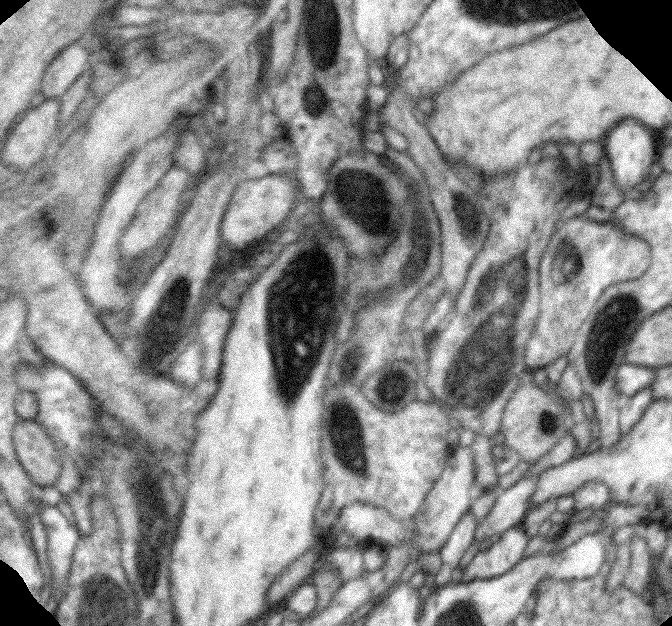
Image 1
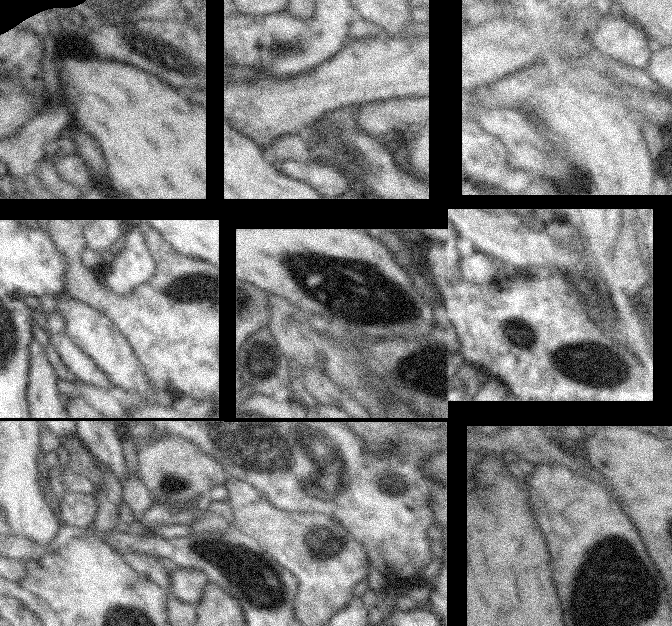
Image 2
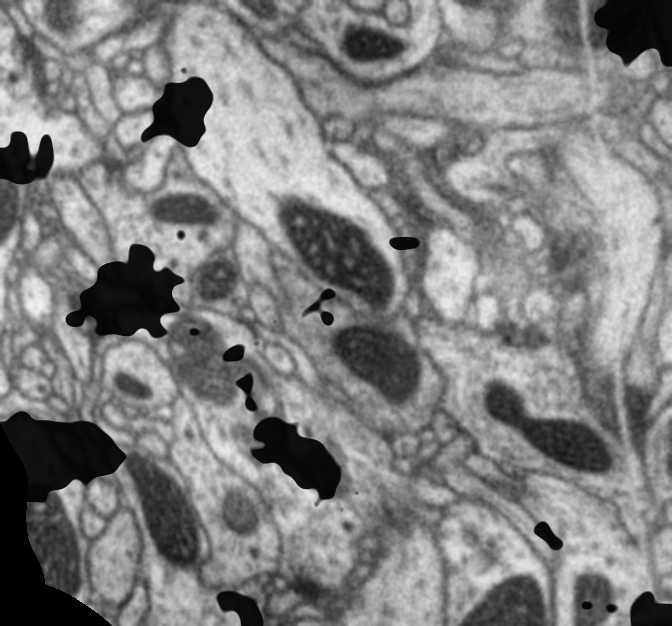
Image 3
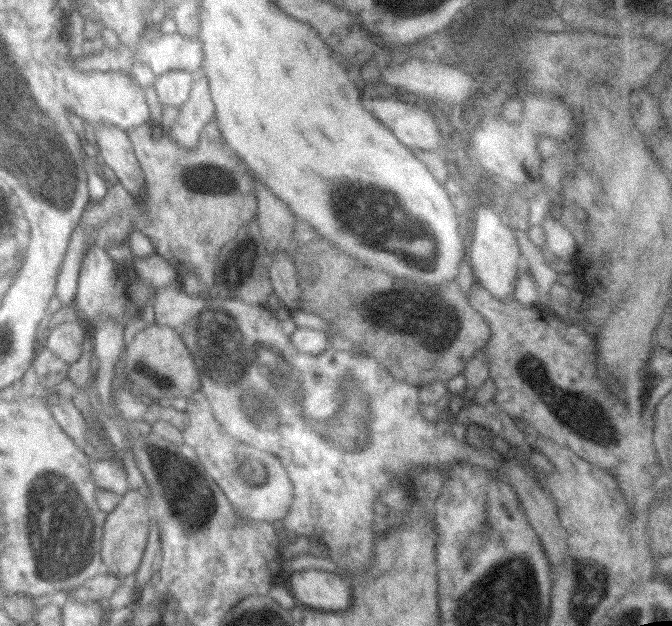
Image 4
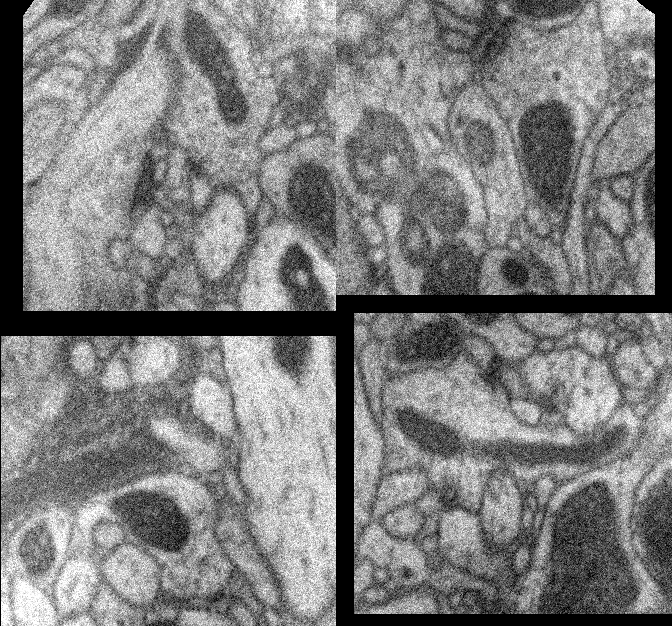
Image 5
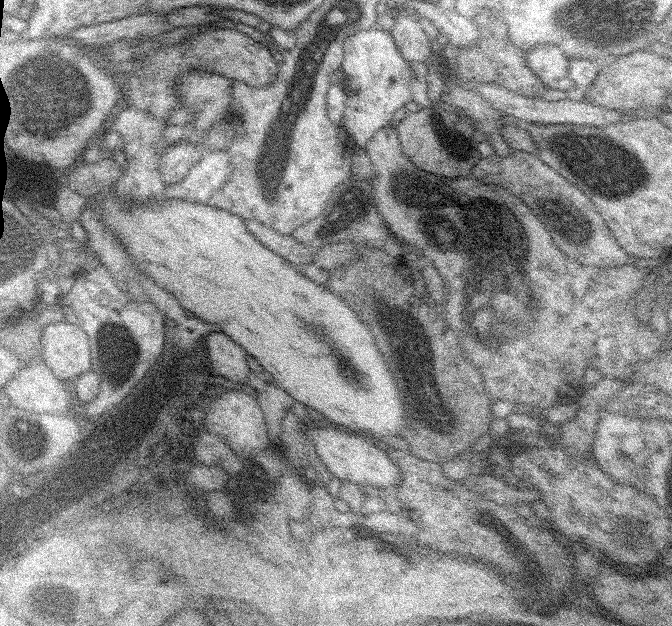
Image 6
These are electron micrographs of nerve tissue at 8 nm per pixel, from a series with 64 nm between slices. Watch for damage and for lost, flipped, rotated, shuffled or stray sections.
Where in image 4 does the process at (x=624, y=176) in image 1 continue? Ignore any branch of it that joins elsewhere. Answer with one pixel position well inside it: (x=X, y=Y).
(x=322, y=591)

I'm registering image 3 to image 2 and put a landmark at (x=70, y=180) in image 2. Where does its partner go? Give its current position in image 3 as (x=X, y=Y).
(x=122, y=100)

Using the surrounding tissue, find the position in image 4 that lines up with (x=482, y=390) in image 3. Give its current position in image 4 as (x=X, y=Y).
(x=515, y=349)

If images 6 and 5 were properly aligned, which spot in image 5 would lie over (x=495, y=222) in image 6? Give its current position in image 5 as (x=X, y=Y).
(x=448, y=206)

